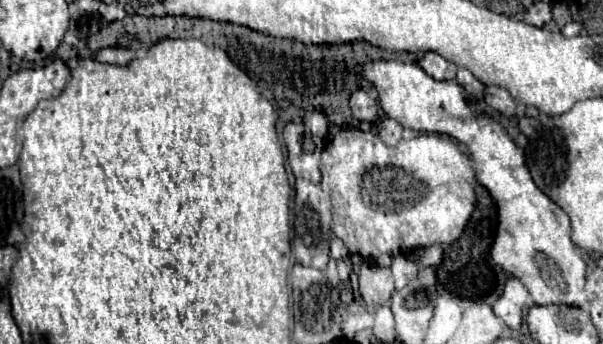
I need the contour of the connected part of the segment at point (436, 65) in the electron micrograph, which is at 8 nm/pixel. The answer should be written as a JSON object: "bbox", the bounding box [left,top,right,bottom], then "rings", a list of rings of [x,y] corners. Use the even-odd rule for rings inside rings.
{"bbox":[420,53,458,81],"rings":[[[424,53],[422,59],[420,59],[420,67],[430,75],[434,77],[436,81],[452,81],[456,77],[456,71],[458,67],[450,61],[446,61],[444,57],[440,57],[438,53]]]}

